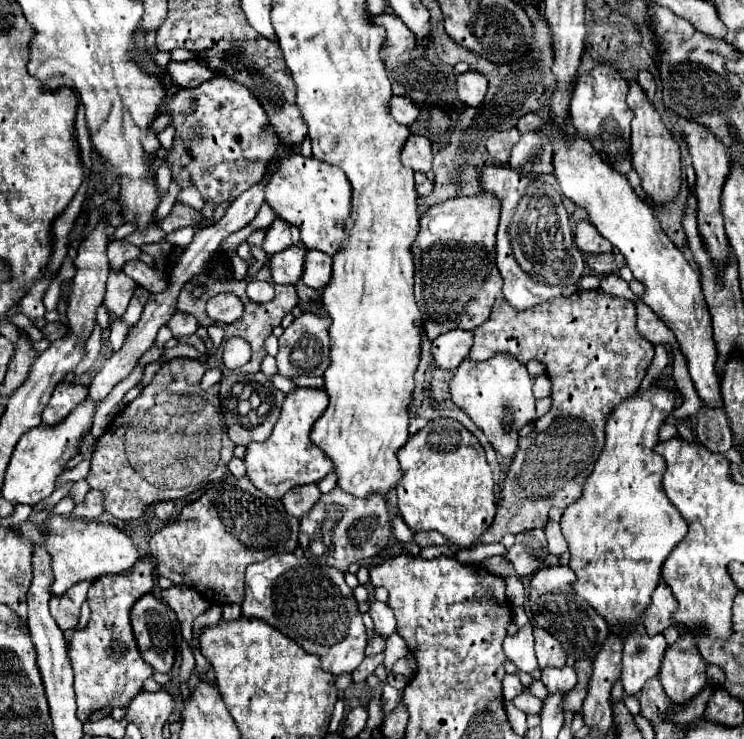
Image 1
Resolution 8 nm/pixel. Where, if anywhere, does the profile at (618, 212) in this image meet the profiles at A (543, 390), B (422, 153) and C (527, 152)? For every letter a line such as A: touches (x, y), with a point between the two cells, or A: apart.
A: apart
B: apart
C: touches (552, 154)

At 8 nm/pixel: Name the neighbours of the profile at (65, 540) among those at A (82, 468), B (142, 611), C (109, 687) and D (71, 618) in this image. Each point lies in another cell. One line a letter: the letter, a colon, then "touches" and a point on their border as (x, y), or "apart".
A: apart
B: apart
C: touches (118, 572)
D: touches (72, 586)

